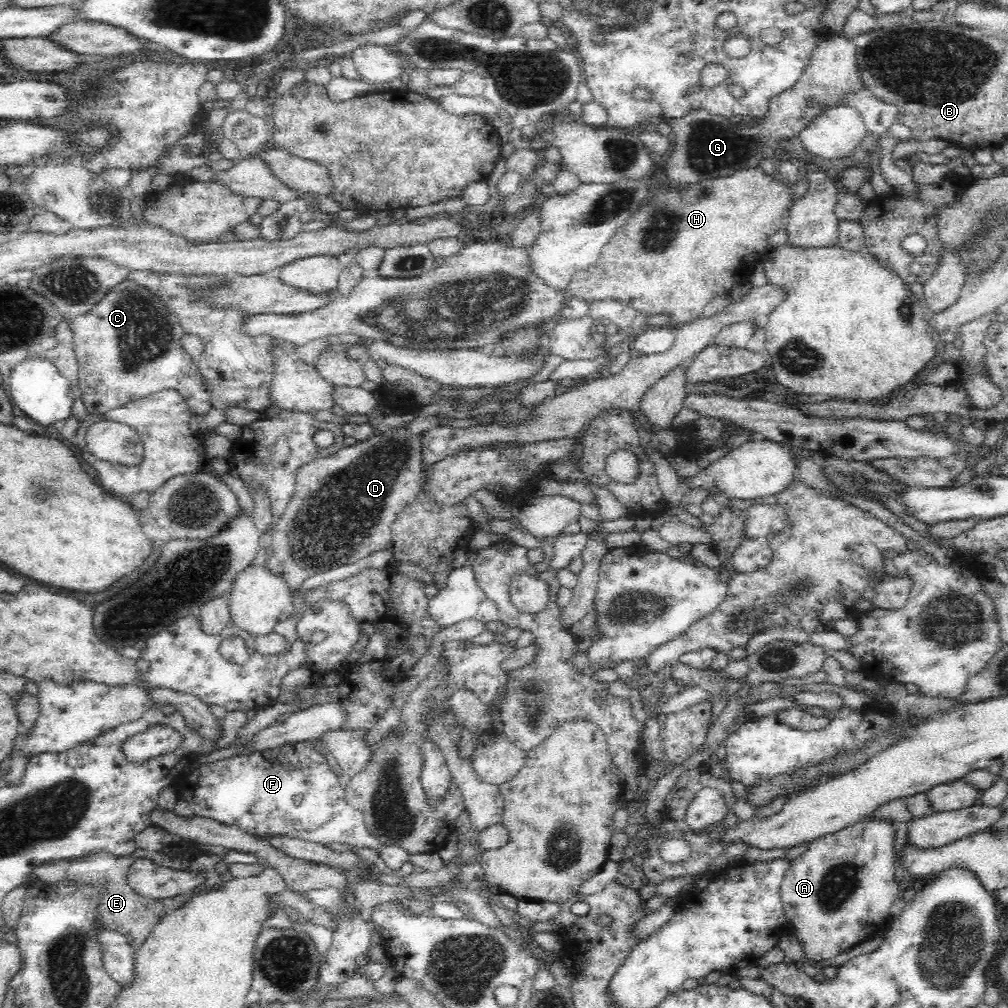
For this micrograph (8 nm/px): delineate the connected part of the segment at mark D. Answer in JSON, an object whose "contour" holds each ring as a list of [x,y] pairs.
{"contour":[[[407,425],[385,427],[380,434],[358,440],[356,444],[345,446],[330,456],[313,457],[300,465],[296,470],[295,495],[271,536],[275,551],[266,558],[267,567],[279,572],[287,580],[288,587],[295,592],[301,588],[304,580],[319,572],[355,563],[376,550],[389,548],[394,516],[416,498],[425,482],[423,438],[423,432],[412,434]]]}

